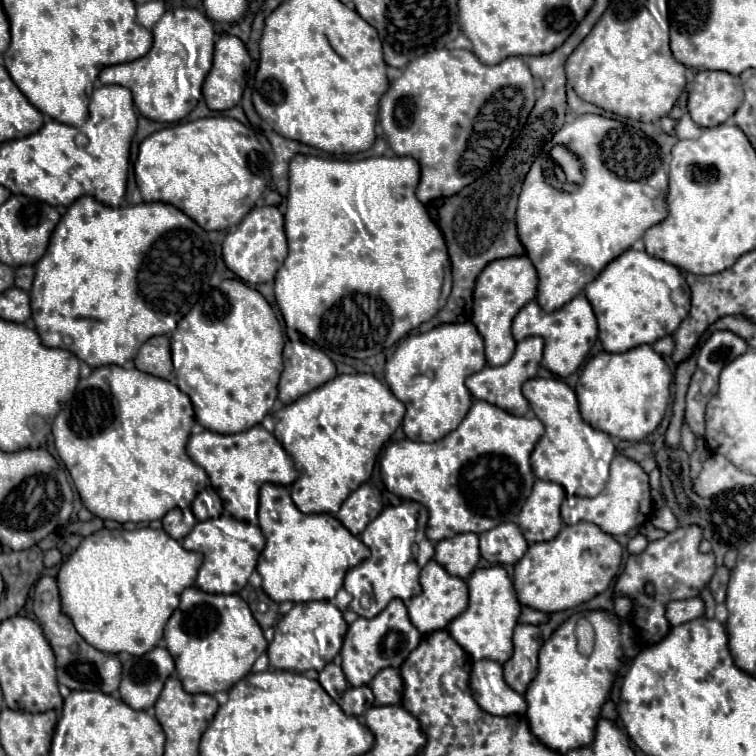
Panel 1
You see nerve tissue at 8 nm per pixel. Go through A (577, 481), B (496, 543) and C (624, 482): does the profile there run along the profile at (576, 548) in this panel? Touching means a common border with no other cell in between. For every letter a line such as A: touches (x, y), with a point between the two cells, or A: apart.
A: apart
B: touches (522, 556)
C: touches (595, 524)

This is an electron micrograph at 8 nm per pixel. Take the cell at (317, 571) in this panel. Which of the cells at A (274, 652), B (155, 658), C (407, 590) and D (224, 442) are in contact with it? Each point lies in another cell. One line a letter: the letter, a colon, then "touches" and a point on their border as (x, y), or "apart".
A: touches (314, 600)
B: apart
C: touches (360, 562)
D: touches (258, 496)

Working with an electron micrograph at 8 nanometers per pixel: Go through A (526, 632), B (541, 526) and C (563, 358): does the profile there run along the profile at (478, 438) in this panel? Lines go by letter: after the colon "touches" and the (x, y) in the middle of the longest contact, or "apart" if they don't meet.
A: apart
B: touches (525, 501)
C: apart

